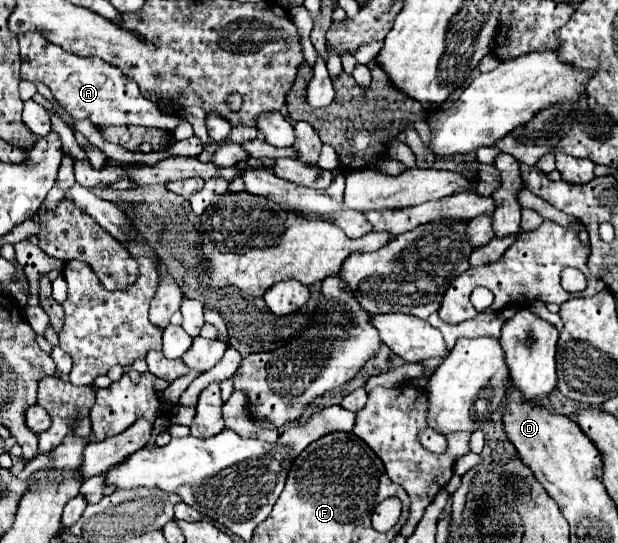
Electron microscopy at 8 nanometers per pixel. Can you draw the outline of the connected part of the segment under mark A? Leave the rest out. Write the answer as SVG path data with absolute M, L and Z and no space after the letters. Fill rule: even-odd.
M19 33L21 47L21 77L27 81L43 81L55 101L73 117L73 119L91 119L95 127L105 125L145 125L161 127L173 131L184 119L178 115L161 113L157 103L143 99L139 87L133 79L125 77L123 71L115 65L109 65L103 59L91 57L81 59L65 53L61 47L49 43L39 33Z

